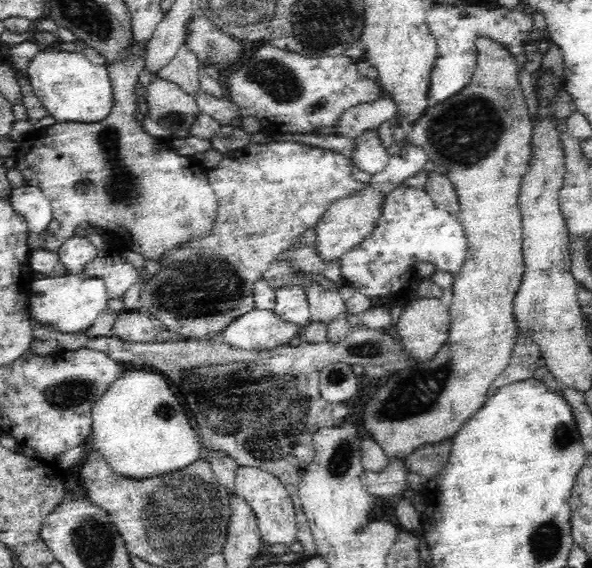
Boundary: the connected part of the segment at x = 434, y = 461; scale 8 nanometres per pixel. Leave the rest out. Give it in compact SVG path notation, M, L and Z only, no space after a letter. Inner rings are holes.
M444 440L432 445L422 446L408 455L408 465L412 472L429 480L435 477L448 462L451 453L450 440Z

